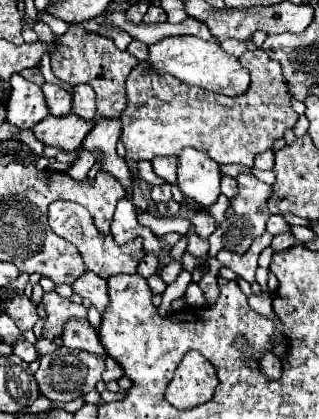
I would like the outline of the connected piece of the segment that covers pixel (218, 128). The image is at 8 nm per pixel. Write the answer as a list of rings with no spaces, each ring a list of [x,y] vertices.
[[[256,49],[256,51],[246,51],[240,57],[240,63],[252,75],[252,83],[242,97],[224,97],[212,91],[202,91],[200,87],[176,81],[176,77],[152,77],[152,73],[144,73],[144,69],[136,67],[126,79],[128,105],[120,117],[126,155],[132,161],[152,161],[154,157],[176,155],[180,153],[180,149],[194,147],[208,153],[216,163],[240,163],[252,167],[256,155],[270,151],[274,141],[282,139],[284,133],[294,127],[298,113],[290,105],[292,97],[288,93],[288,85],[278,61],[270,59],[264,53],[264,49]]]

